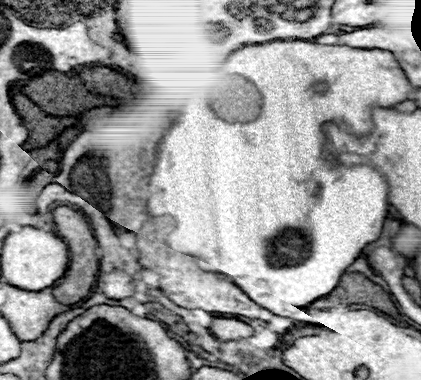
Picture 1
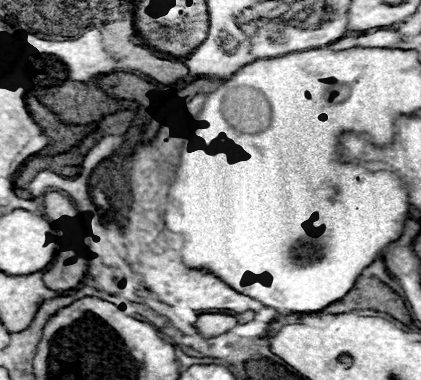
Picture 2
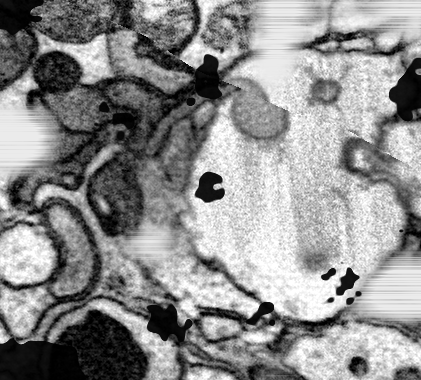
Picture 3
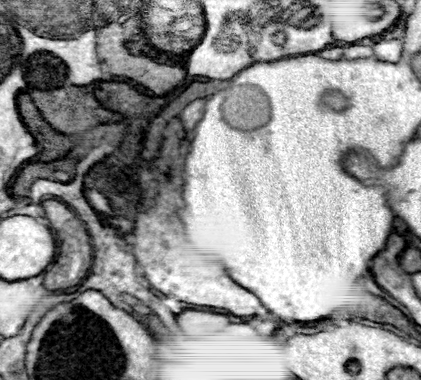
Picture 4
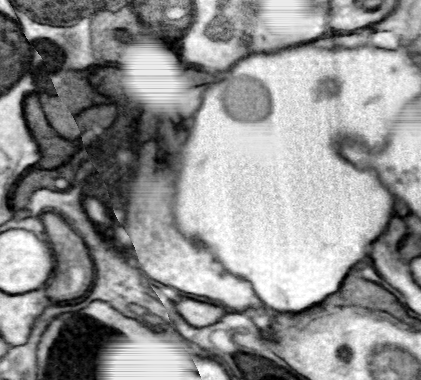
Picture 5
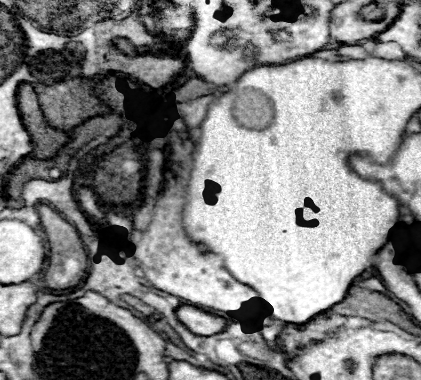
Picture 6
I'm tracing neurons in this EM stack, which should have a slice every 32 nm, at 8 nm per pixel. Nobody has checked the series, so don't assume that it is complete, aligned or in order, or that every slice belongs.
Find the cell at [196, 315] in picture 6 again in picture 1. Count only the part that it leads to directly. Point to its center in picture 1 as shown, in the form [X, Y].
[224, 331]

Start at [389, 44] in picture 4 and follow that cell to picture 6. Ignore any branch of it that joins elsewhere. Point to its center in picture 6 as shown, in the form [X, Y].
[389, 51]

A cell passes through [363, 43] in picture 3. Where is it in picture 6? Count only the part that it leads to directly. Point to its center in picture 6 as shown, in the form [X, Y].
[347, 52]

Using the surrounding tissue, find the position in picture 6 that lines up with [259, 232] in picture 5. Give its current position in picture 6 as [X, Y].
[265, 242]

